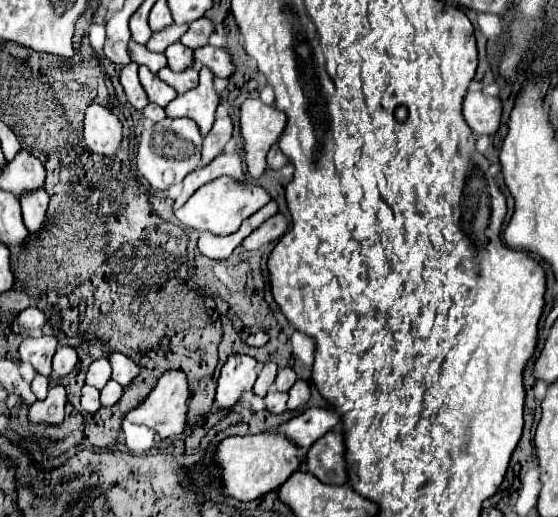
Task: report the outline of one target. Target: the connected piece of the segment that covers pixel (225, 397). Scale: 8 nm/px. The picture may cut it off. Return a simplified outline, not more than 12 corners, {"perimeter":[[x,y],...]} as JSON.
{"perimeter":[[232,355],[222,369],[216,403],[232,409],[256,381],[256,359]]}

